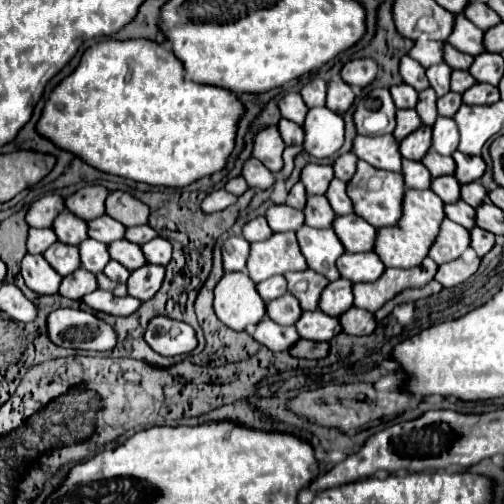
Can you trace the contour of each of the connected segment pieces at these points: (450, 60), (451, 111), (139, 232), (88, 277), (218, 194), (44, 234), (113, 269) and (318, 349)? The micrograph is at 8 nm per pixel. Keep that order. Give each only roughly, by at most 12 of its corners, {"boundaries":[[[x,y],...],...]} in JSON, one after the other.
{"boundaries":[[[444,42],[444,62],[454,70],[468,70],[474,58]],[[448,92],[436,102],[440,116],[454,116],[462,96]],[[150,226],[126,228],[124,238],[144,244],[158,234]],[[76,270],[62,278],[58,294],[80,300],[98,288],[96,276]],[[220,188],[202,200],[202,212],[212,214],[236,204],[236,196]],[[30,228],[26,250],[42,254],[56,242],[50,228]],[[110,260],[104,268],[110,280],[126,282],[130,270]],[[298,340],[294,358],[324,358],[328,342]]]}

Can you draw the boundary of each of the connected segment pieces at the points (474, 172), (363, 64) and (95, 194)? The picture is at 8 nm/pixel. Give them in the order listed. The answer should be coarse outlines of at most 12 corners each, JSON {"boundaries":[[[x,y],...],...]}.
{"boundaries":[[[454,152],[454,176],[462,184],[486,172],[480,156]],[[354,58],[342,66],[346,84],[364,88],[376,78],[372,58]],[[84,186],[66,198],[66,210],[82,220],[104,214],[108,190]]]}

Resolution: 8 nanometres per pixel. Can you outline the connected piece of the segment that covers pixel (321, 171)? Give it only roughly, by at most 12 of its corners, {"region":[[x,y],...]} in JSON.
{"region":[[306,164],[300,182],[308,194],[324,194],[330,166]]}

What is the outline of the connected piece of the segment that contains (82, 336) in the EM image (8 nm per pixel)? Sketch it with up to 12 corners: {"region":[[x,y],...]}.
{"region":[[84,310],[46,318],[52,344],[112,350],[116,332]]}

